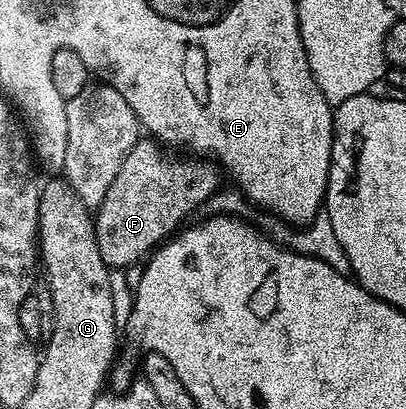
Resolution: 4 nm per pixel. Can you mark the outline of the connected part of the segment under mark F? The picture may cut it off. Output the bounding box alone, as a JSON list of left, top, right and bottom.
[95,139,223,270]

